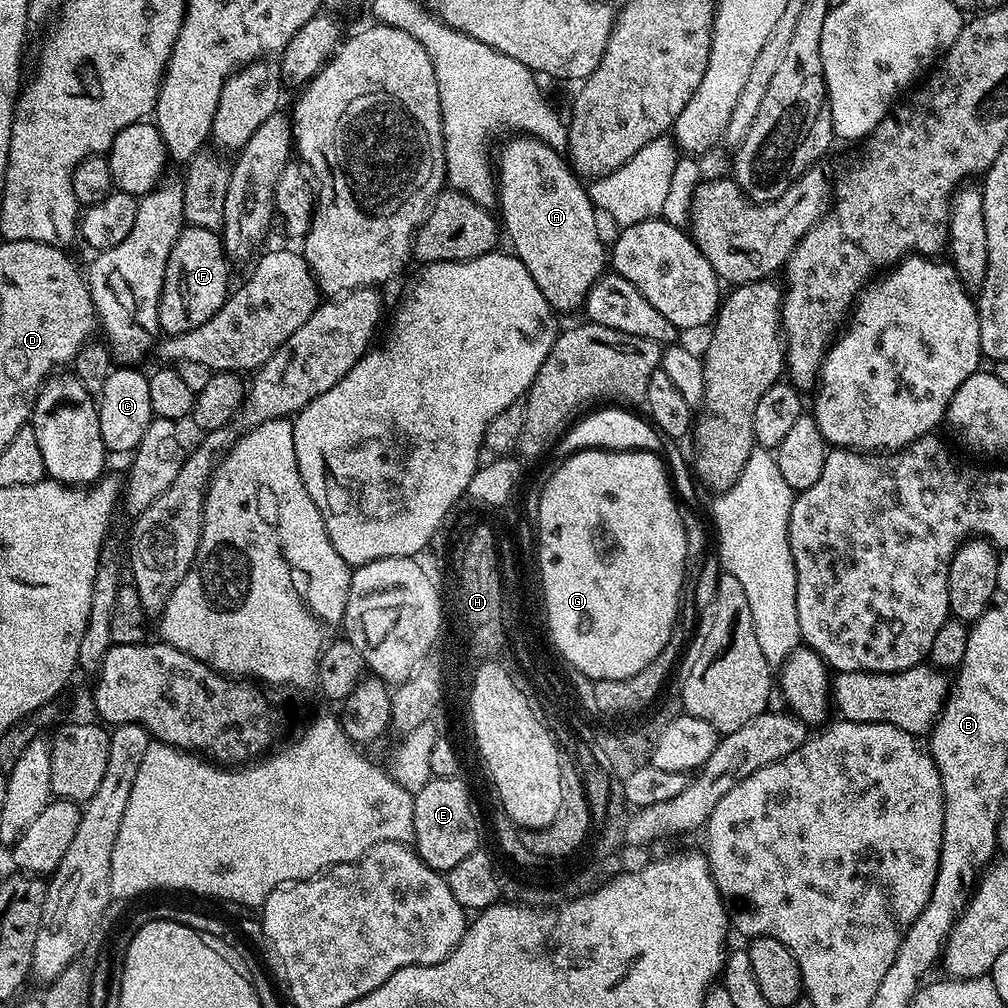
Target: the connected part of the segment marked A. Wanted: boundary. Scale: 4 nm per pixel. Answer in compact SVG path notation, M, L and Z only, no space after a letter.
M516 134L511 139L512 142L508 143L501 152L499 149L498 152L498 209L500 208L498 216L502 221L506 240L508 236L509 242L512 243L511 251L522 262L522 266L526 266L526 270L530 270L530 278L534 278L538 290L542 290L542 298L546 298L546 302L550 302L553 312L563 314L563 312L572 312L575 308L577 310L583 309L588 291L592 289L594 282L599 280L606 272L606 244L600 241L600 228L596 225L598 209L592 204L589 189L582 183L581 177L573 172L571 163L557 149L552 148L544 140L537 140L535 137L526 134Z

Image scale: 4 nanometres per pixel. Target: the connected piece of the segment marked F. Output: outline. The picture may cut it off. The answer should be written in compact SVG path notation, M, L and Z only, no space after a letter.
M191 226L183 228L166 262L166 278L160 295L161 333L177 336L214 318L230 295L228 267L230 261L224 255L224 242L219 231Z

